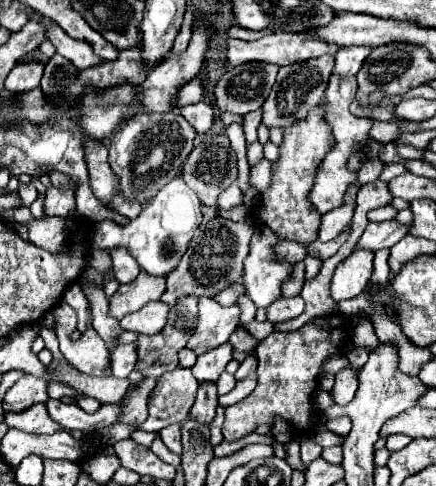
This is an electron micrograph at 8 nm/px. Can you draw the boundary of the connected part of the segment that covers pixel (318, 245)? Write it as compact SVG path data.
M347 229L347 231L341 235L341 239L337 239L337 241L329 241L329 243L313 241L313 243L307 245L307 255L325 261L325 259L329 259L329 257L333 257L333 255L337 253L337 249L347 241L347 237L349 237L349 229Z

